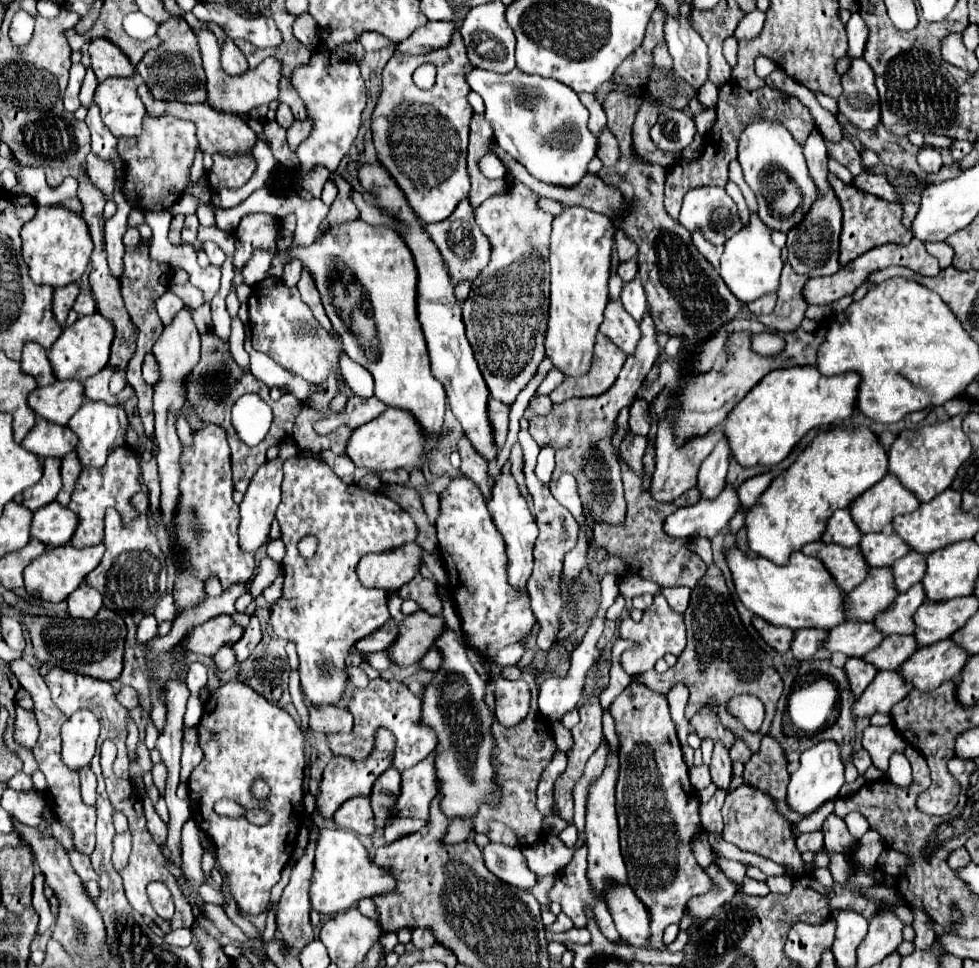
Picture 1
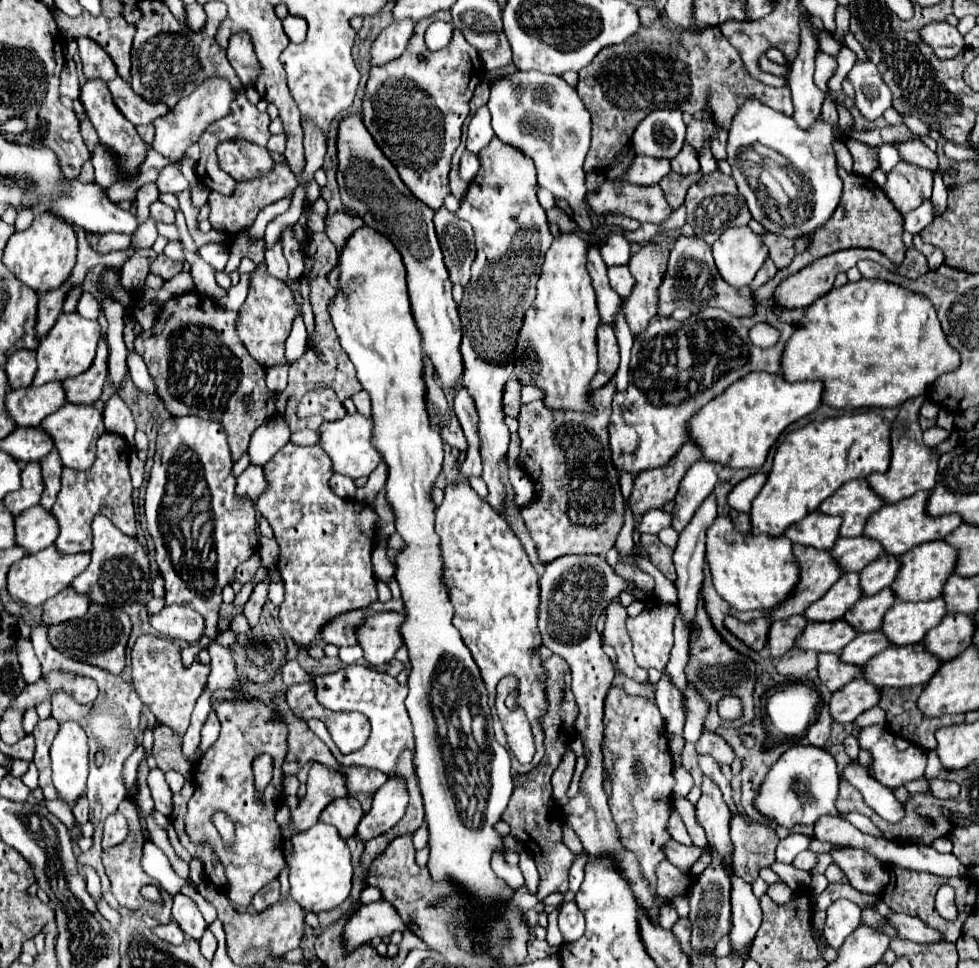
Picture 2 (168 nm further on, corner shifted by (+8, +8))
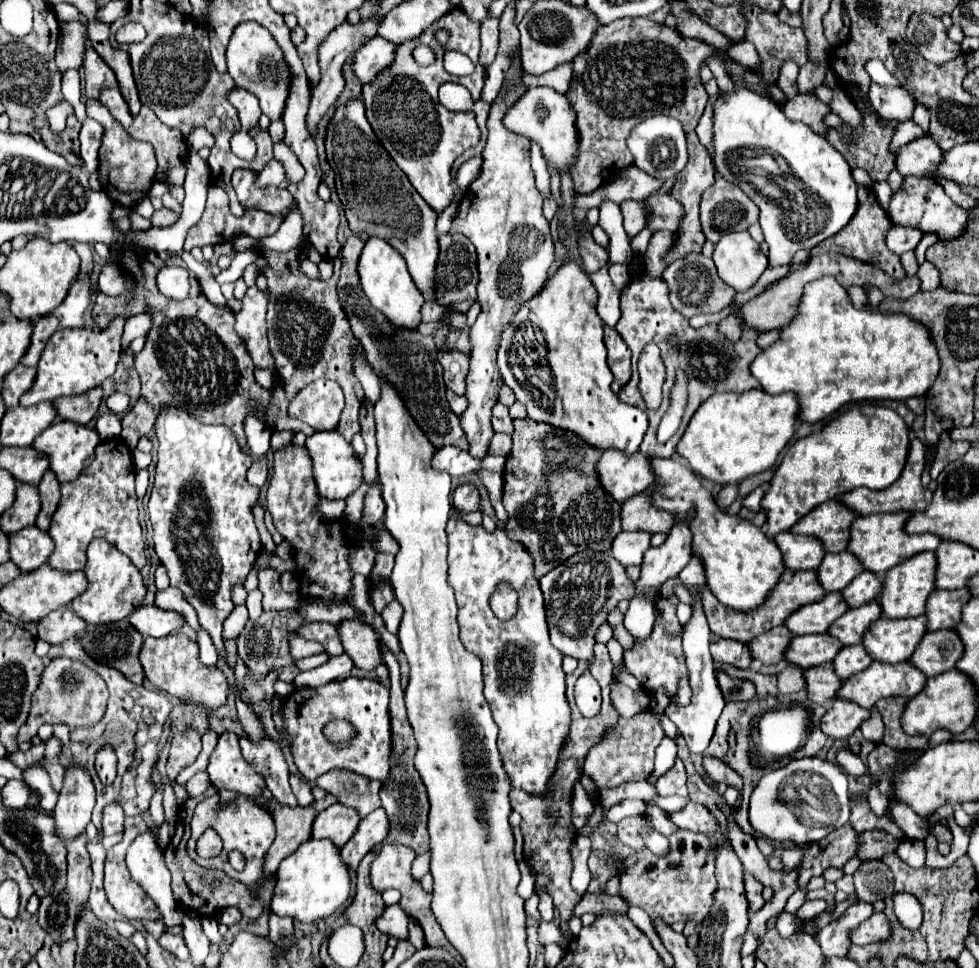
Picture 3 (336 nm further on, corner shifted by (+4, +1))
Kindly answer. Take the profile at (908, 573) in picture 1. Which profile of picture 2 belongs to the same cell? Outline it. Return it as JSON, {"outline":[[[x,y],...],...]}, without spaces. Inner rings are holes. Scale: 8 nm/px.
{"outline":[[[880,555],[876,561],[872,561],[868,567],[860,571],[860,589],[864,597],[876,595],[878,591],[890,587],[898,573],[898,559]]]}

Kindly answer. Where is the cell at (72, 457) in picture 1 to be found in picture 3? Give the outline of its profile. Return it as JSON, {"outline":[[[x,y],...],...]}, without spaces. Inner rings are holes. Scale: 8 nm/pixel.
{"outline":[[[48,470],[42,476],[42,480],[38,484],[38,490],[40,490],[40,500],[42,500],[42,510],[38,514],[36,526],[42,528],[42,530],[48,530],[52,514],[56,512],[58,502],[60,502],[60,482],[56,480],[56,474],[52,470]]]}

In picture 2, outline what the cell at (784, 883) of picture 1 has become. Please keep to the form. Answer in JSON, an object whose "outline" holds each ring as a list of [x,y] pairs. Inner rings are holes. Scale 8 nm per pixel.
{"outline":[[[776,883],[776,885],[770,885],[768,897],[770,897],[774,903],[784,905],[784,903],[788,903],[788,901],[792,899],[792,889],[790,889],[788,885],[784,885],[784,883]]]}

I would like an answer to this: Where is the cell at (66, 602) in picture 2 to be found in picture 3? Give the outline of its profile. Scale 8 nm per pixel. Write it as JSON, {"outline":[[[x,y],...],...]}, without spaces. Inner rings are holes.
{"outline":[[[64,606],[64,608],[50,612],[48,616],[44,616],[38,622],[38,638],[52,642],[52,644],[58,644],[58,642],[64,642],[64,640],[74,638],[76,634],[84,632],[86,626],[88,624],[84,624],[84,620],[80,620],[72,612],[70,606]]]}

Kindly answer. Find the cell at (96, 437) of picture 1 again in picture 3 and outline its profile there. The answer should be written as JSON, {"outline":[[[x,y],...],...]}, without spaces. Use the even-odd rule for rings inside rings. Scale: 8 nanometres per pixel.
{"outline":[[[58,420],[54,422],[50,428],[46,428],[36,440],[34,440],[34,448],[48,454],[50,456],[50,468],[52,472],[56,472],[60,482],[68,482],[68,480],[76,480],[80,476],[80,472],[92,464],[92,460],[96,458],[94,450],[100,444],[100,436],[96,432],[96,428],[90,426],[80,426],[80,424],[72,424],[70,420]]]}

